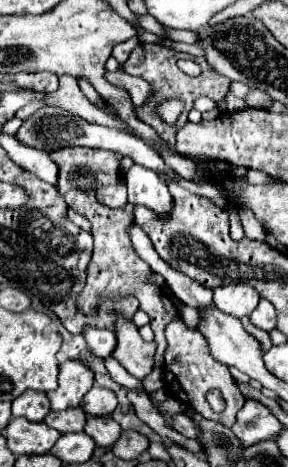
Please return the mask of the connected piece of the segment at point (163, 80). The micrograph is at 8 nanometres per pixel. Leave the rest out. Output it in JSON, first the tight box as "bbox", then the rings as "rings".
{"bbox":[124,44,224,146],"rings":[[[138,44],[138,46],[132,50],[132,54],[130,54],[130,58],[126,60],[126,64],[124,64],[124,70],[126,70],[128,74],[144,78],[144,80],[150,82],[152,88],[154,88],[154,96],[148,100],[148,104],[144,104],[142,108],[136,110],[136,116],[138,116],[142,122],[146,122],[148,126],[152,126],[152,128],[158,132],[158,136],[160,136],[164,142],[168,142],[170,146],[176,144],[174,138],[176,138],[176,132],[178,132],[178,130],[172,128],[170,124],[166,124],[166,122],[156,114],[156,110],[158,110],[158,106],[160,106],[162,102],[172,100],[172,98],[184,102],[184,114],[182,114],[182,118],[174,124],[174,126],[184,126],[186,120],[188,120],[186,116],[188,116],[188,110],[192,108],[194,98],[198,98],[198,96],[208,96],[208,98],[212,98],[212,100],[216,100],[216,102],[224,100],[224,76],[212,72],[212,70],[208,68],[208,62],[206,62],[204,58],[200,58],[202,74],[200,74],[198,78],[192,78],[192,76],[184,74],[184,72],[176,66],[176,60],[178,60],[178,58],[180,58],[180,54],[176,54],[172,48],[164,48],[164,46],[158,46],[158,44]]]}

